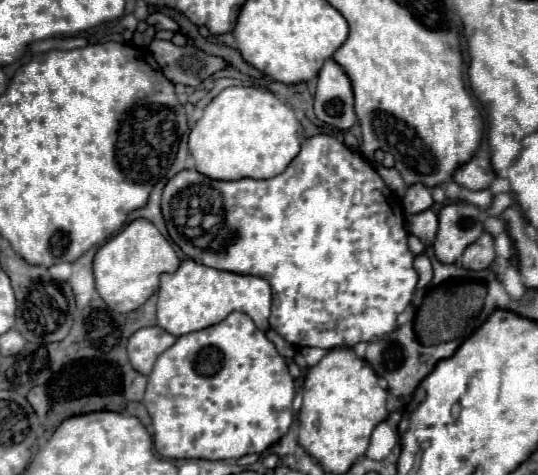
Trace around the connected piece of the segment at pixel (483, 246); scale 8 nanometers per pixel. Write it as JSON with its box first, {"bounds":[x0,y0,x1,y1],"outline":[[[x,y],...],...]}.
{"bounds":[460,234,494,270],"outline":[[[482,234],[478,238],[478,242],[470,244],[470,248],[466,248],[466,252],[460,256],[460,266],[464,270],[488,270],[494,262],[494,238],[490,234]]]}

